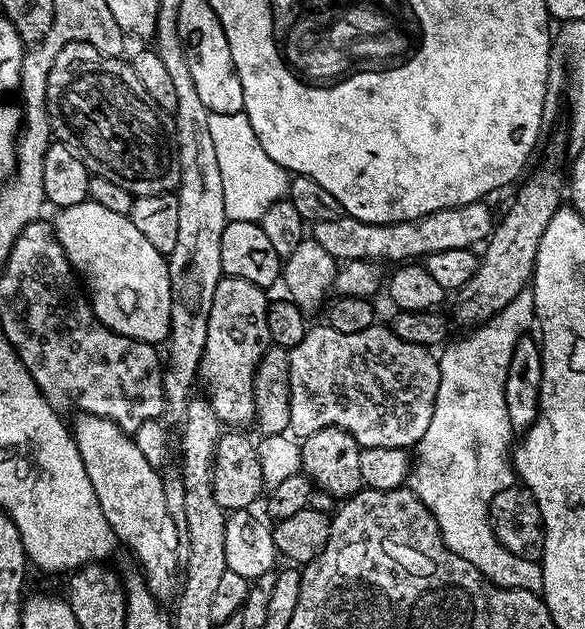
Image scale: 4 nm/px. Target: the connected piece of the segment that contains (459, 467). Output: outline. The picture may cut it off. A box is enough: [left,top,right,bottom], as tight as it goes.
[406,288,543,594]

